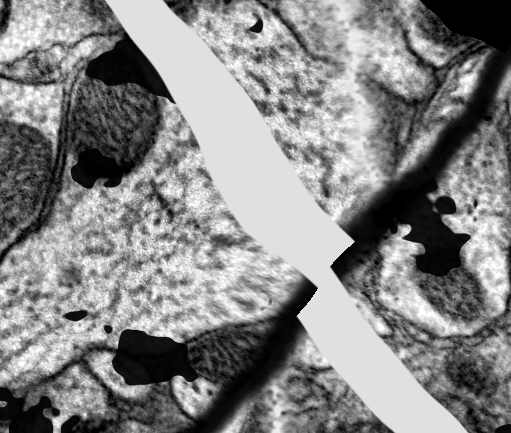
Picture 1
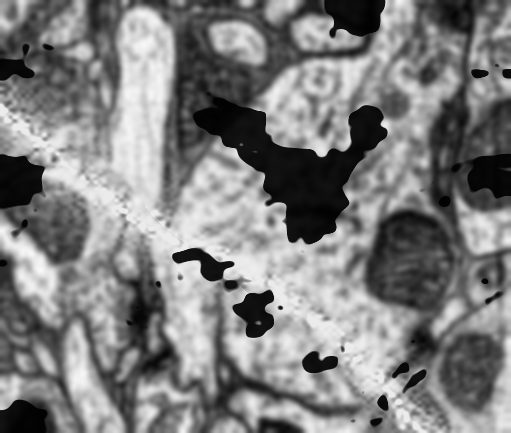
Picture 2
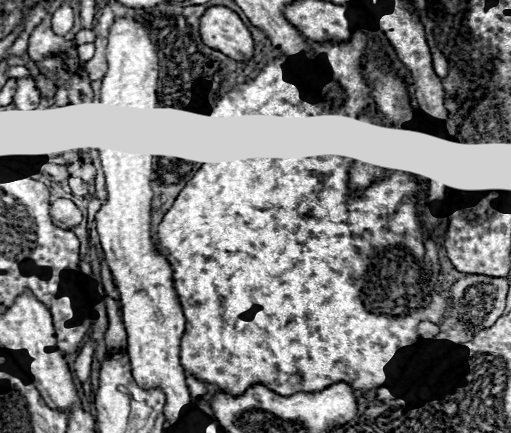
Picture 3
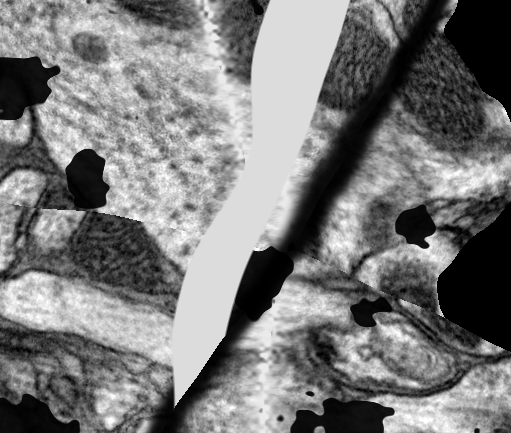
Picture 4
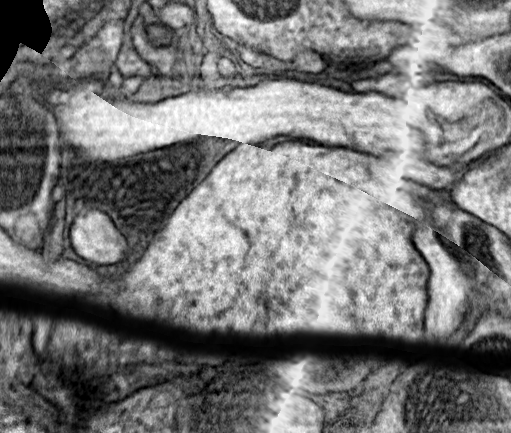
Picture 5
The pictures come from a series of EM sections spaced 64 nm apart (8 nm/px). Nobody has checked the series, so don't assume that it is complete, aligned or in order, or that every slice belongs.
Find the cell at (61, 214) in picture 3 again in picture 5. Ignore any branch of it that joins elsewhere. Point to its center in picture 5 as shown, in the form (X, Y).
(251, 57)

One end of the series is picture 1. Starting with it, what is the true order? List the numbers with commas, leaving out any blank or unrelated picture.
1, 4, 2, 5, 3

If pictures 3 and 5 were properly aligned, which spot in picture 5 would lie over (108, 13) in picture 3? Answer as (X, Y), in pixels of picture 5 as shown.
(65, 99)

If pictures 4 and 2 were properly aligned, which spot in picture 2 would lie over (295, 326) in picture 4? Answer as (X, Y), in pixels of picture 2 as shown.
(171, 334)

